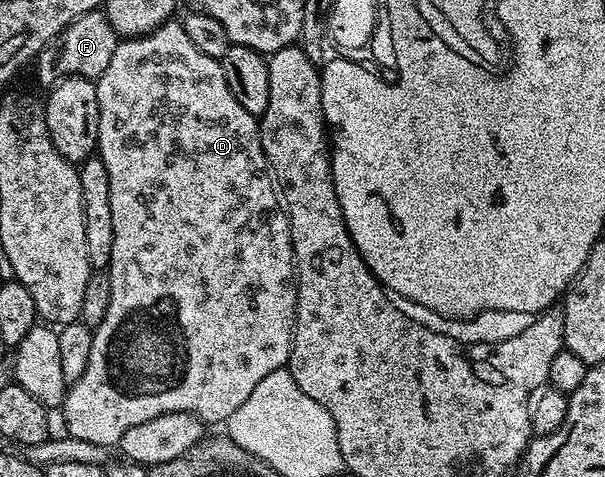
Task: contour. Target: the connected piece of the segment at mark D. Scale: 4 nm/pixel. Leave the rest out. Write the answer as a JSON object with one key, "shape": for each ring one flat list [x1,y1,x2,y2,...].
{"shape":[[171,19,158,29,139,37,119,40,116,51,104,75,96,79,98,104,98,148,104,168,108,171,109,198,112,202,112,255,108,272,112,279,112,300,108,315,94,329,92,355,88,367,78,381,66,390,66,401,60,413,64,415,67,434,106,448,115,446,120,436,147,419,165,413,191,413,204,423,229,420,231,415,256,391,256,383,264,375,283,368,289,362,294,338,294,308,298,302,298,282,294,272,294,252,290,220,280,204,280,193,266,159,260,139,259,118,253,117,228,88,224,67,217,57,204,55,185,33,181,20]]}

